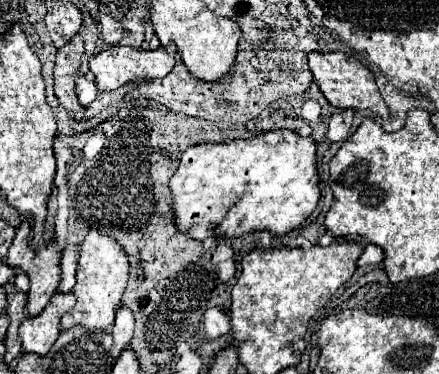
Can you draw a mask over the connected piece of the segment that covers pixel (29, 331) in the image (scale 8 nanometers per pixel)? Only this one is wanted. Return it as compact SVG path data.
M56 292L44 312L36 318L26 318L24 324L20 324L20 340L24 346L24 352L34 352L38 356L46 356L56 342L60 334L60 318L74 306L74 296Z

